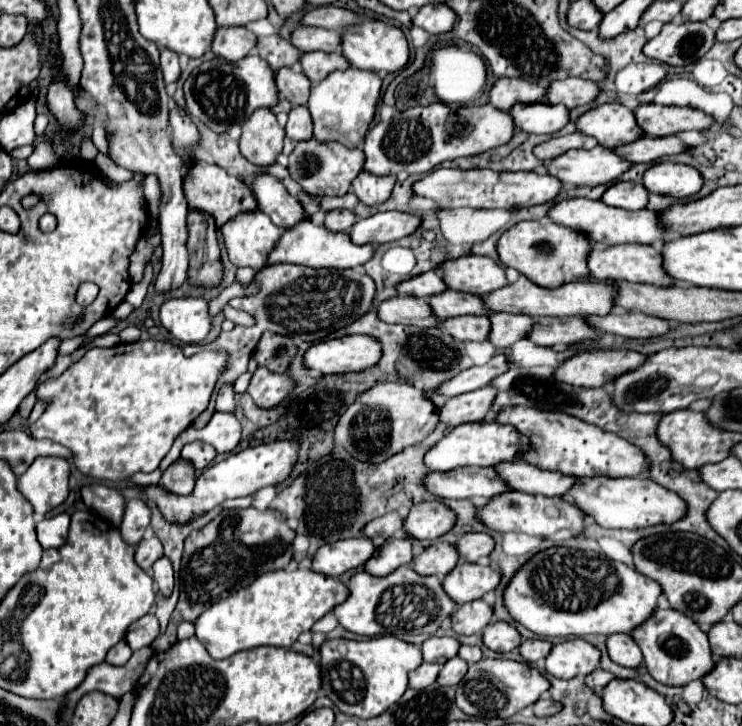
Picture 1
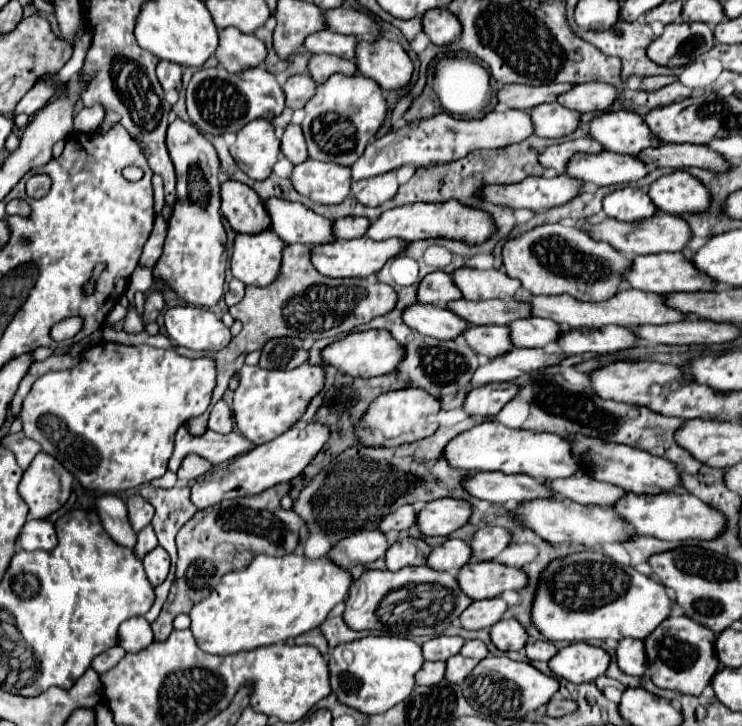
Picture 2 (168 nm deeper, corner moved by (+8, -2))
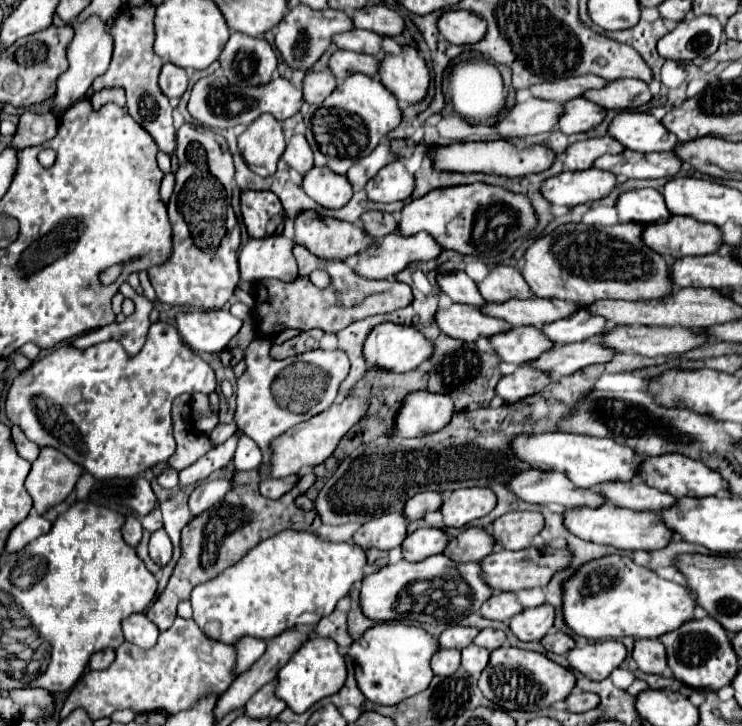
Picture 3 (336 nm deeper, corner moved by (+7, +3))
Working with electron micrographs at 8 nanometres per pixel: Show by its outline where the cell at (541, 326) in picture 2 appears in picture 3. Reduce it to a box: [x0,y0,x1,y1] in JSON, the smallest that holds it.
[539,310,607,344]

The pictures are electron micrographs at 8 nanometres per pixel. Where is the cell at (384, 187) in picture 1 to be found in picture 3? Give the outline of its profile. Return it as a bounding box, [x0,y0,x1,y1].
[365,160,413,202]

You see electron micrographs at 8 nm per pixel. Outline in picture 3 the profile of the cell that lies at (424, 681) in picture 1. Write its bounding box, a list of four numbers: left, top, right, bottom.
[431,650,461,676]

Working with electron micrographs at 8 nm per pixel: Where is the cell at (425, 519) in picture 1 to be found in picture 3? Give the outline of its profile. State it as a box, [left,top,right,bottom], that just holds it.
[441,488,495,528]

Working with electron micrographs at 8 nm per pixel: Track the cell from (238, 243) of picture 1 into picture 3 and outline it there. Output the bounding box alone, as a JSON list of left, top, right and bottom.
[239,234,297,282]

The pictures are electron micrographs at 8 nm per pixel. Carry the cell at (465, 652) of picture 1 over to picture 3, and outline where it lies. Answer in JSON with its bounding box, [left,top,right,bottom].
[473,628,507,650]

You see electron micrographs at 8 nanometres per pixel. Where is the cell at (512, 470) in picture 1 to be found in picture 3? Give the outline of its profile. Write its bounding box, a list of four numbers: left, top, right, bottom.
[597,480,675,512]

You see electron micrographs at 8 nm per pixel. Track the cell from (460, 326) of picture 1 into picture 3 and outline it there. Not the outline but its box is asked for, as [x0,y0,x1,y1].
[489,326,549,366]

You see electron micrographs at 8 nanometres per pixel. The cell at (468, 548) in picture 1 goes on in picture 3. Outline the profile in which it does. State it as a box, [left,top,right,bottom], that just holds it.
[491,512,543,550]

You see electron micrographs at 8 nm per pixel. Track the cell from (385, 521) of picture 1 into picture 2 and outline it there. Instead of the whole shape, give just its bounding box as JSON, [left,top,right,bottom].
[380,505,416,533]

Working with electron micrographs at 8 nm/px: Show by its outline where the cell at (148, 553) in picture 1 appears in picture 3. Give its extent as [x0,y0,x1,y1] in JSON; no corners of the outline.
[141,508,163,532]

